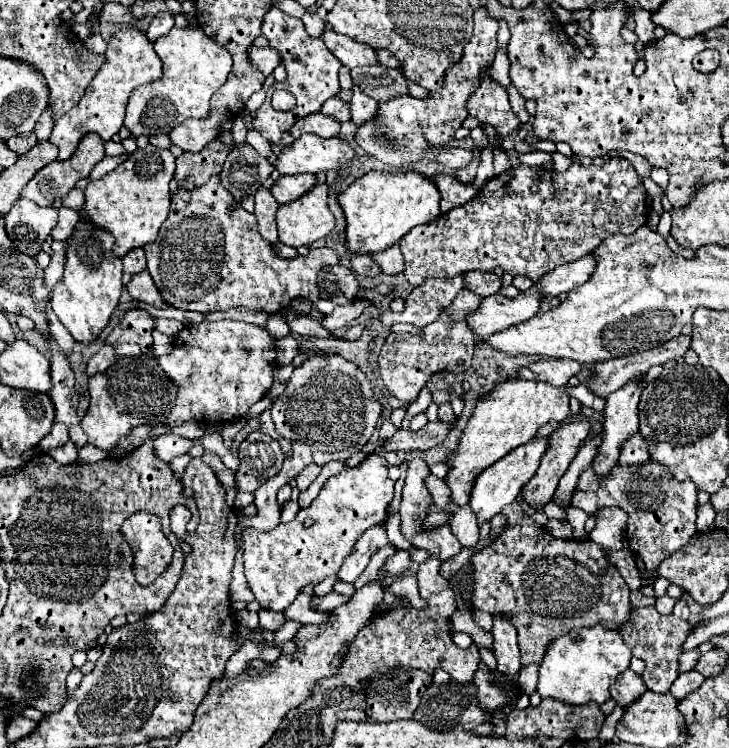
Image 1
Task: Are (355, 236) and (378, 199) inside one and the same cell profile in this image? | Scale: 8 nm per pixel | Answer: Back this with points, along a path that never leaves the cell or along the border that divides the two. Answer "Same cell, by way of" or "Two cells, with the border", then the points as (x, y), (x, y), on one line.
Same cell, by way of (354, 232), (365, 231)

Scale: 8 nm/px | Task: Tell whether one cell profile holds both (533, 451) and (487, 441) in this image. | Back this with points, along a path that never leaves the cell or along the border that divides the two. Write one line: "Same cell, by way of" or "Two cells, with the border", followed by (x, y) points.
Two cells, with the border (471, 493), (479, 473), (482, 473), (494, 462), (501, 460), (514, 448), (527, 444), (530, 440), (537, 437)

